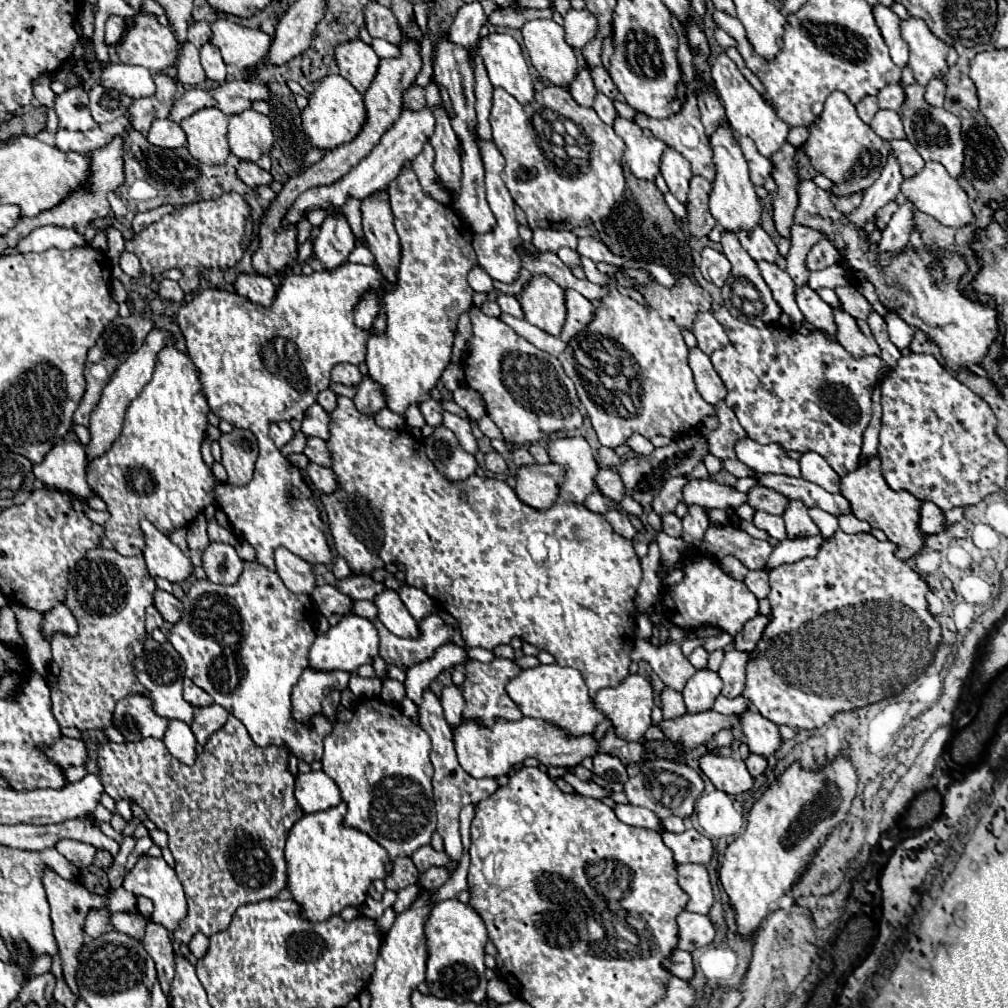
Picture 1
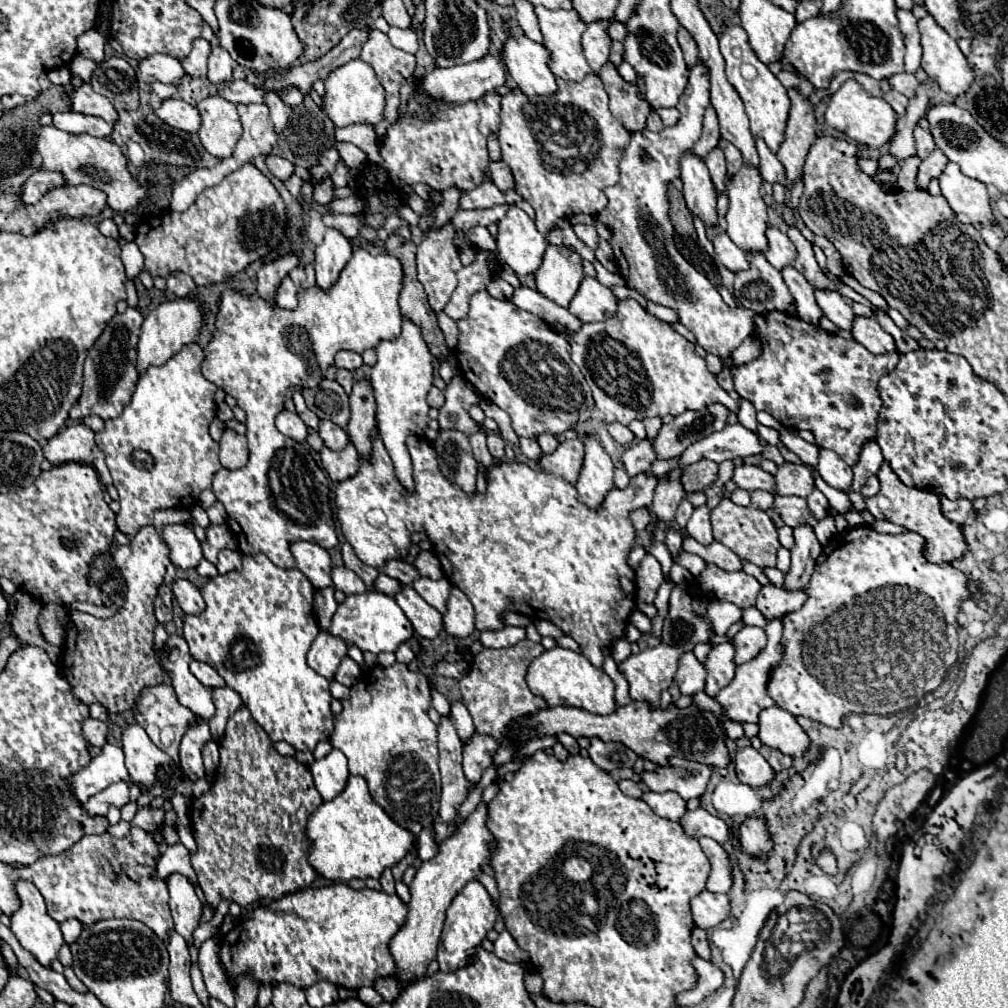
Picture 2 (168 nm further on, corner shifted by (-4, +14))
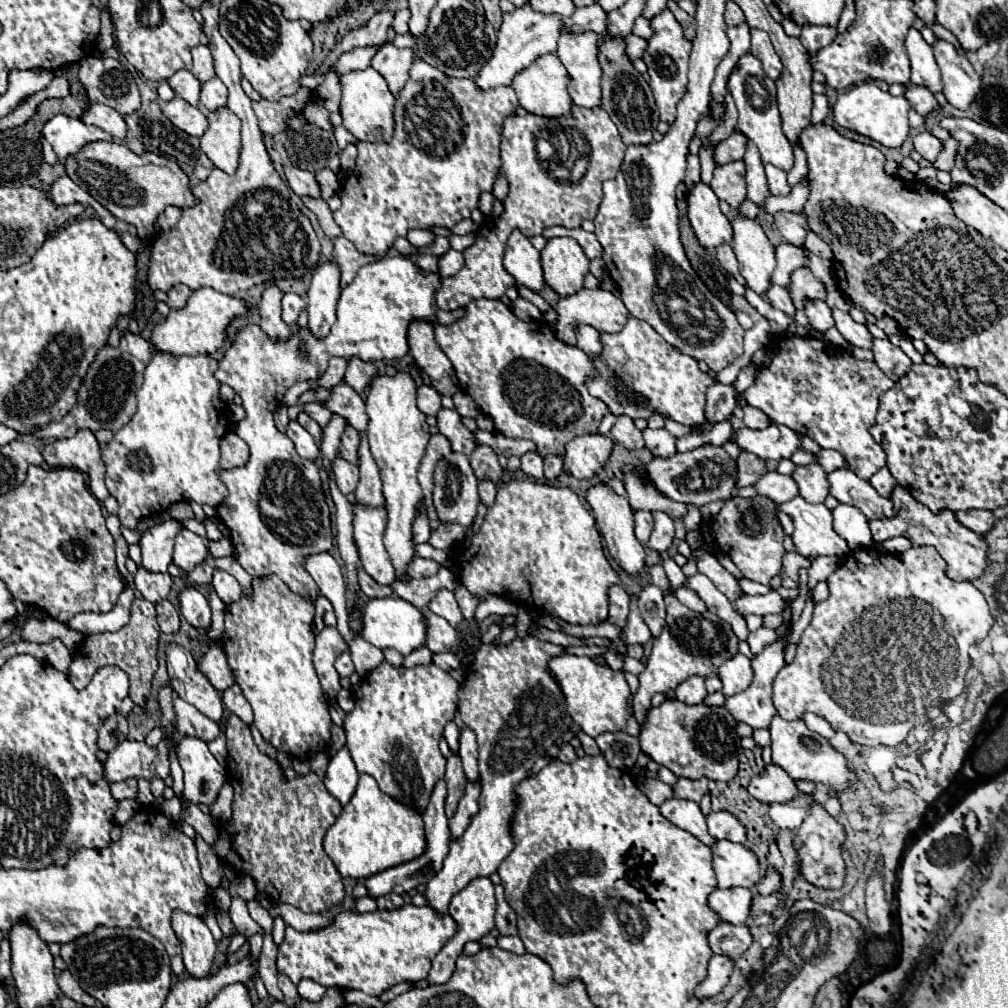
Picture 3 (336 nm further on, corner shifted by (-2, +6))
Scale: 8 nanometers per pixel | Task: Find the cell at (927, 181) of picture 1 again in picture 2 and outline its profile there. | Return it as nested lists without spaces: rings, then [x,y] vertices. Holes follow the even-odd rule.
[[[949,163],[939,177],[941,193],[949,201],[949,207],[955,213],[963,213],[971,223],[993,225],[995,215],[991,209],[991,197],[985,183],[971,179],[961,173],[959,165]]]

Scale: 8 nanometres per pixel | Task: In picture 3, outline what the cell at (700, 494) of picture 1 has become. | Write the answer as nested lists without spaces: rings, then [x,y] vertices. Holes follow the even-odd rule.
[[[775,471],[765,473],[755,485],[755,491],[763,497],[769,497],[773,503],[781,505],[793,497],[797,497],[797,485],[789,475],[779,475]]]

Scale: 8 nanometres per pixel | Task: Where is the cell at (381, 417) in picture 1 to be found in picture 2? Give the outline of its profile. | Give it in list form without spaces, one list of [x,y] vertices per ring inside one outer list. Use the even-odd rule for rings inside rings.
[[[351,443],[343,451],[331,451],[329,447],[323,447],[319,453],[323,467],[333,481],[345,481],[359,471],[359,455]]]

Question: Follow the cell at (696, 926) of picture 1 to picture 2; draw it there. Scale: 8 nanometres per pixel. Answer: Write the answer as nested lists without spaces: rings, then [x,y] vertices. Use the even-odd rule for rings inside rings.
[[[701,891],[697,897],[691,899],[691,911],[693,911],[693,919],[697,927],[713,929],[723,919],[729,917],[731,901],[729,901],[729,895],[725,893]]]

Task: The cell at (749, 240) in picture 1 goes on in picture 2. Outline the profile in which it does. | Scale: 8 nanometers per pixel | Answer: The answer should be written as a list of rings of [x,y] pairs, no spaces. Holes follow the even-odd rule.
[[[775,227],[767,229],[767,239],[769,239],[769,249],[765,253],[765,259],[779,271],[787,265],[793,265],[797,257],[797,249],[791,243],[791,239]]]

